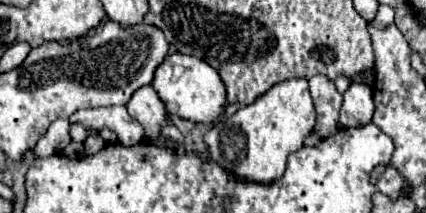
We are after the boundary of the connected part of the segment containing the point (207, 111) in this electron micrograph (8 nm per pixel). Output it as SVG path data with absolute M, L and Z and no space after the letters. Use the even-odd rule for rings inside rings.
M180 52L166 56L164 62L156 68L152 88L158 92L170 116L176 114L192 122L214 122L220 116L226 100L224 82L220 80L218 72L212 66L208 66L204 60Z

